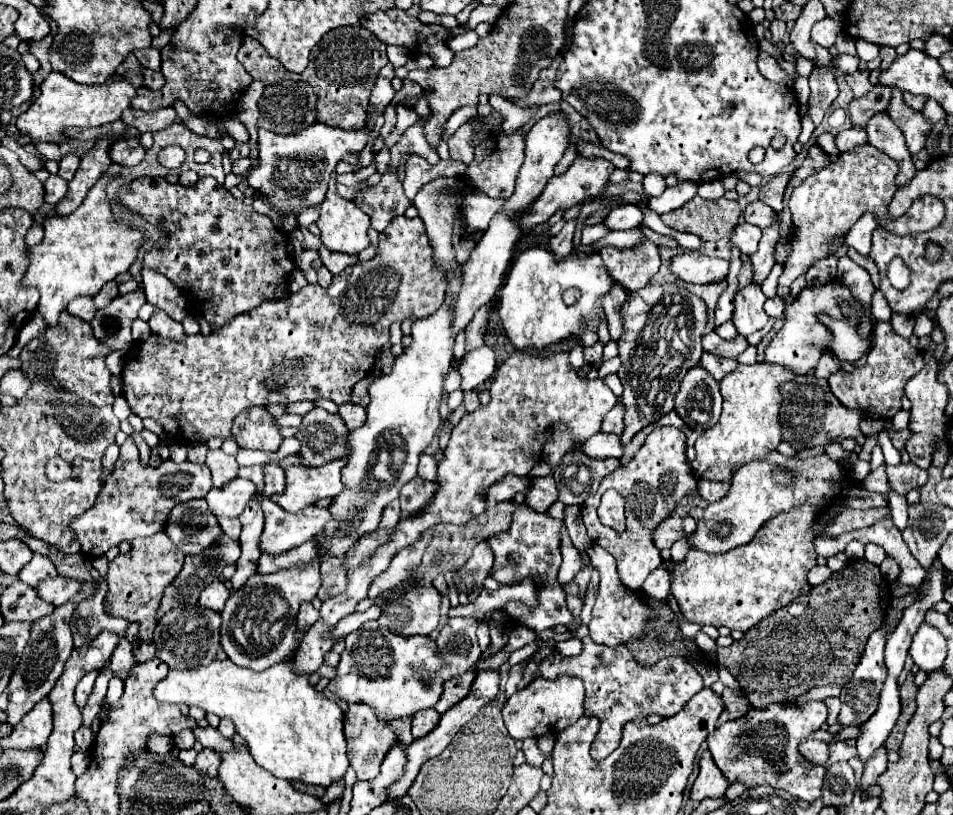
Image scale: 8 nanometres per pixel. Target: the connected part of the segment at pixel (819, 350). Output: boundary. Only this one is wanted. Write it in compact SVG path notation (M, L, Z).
M831 280L827 284L803 288L803 292L795 298L795 302L785 310L785 324L775 334L775 338L771 340L771 344L767 346L765 360L773 362L773 364L783 364L787 368L793 368L799 374L809 374L817 366L817 360L821 358L821 354L829 352L825 348L825 340L829 340L829 332L825 332L825 326L817 320L817 312L829 312L829 316L841 316L841 302L849 304L849 308L853 308L859 314L857 332L861 332L863 338L871 338L873 320L869 320L863 314L863 304L859 300L853 300L851 290L845 288L843 282Z

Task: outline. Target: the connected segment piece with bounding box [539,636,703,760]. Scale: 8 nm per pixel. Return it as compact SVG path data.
M589 636L583 640L583 650L579 656L563 656L559 650L555 650L549 658L541 660L539 670L541 676L551 680L561 674L577 676L585 684L585 714L599 718L601 726L593 740L593 760L607 758L617 746L619 736L623 732L623 724L627 724L633 718L647 718L651 714L659 714L661 718L671 718L683 706L689 702L691 696L695 696L699 690L703 690L703 678L701 674L687 664L683 658L663 658L657 664L645 668L635 662L631 652L625 644L619 644L617 648L605 648L603 644L593 644Z

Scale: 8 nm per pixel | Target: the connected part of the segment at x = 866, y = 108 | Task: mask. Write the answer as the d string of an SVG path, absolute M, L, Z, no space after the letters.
M877 84L865 96L853 98L853 102L849 104L849 118L857 128L861 124L867 124L869 118L875 116L877 112L887 112L889 102L891 102L891 88Z

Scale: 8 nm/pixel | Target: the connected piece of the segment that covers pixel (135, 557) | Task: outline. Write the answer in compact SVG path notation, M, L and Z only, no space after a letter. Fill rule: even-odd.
M157 532L149 538L137 538L131 542L131 550L127 554L119 554L113 562L109 562L107 572L108 592L107 600L111 600L111 616L125 618L129 622L139 622L139 638L151 640L155 622L157 622L157 608L163 596L163 590L173 582L183 566L185 554L173 546L165 532Z

